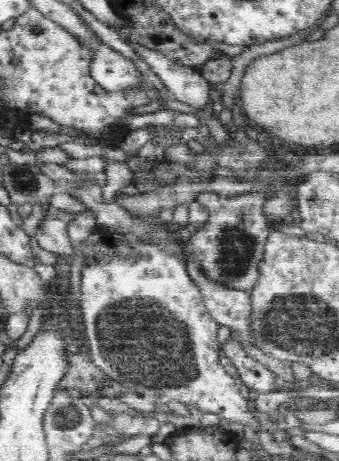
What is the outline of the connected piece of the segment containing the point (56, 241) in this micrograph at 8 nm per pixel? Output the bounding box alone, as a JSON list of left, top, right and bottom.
[35,215,75,258]

